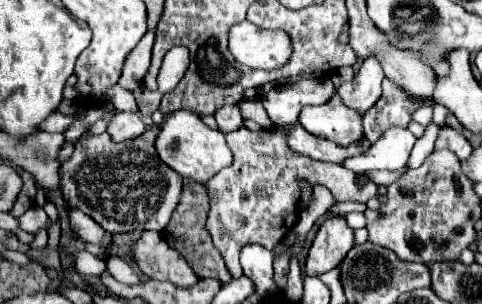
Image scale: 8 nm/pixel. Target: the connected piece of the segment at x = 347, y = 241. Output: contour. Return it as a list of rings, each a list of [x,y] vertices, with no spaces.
[[[339,216],[327,218],[319,226],[317,236],[309,248],[305,264],[307,276],[319,276],[323,272],[337,268],[353,244],[355,244],[355,230],[347,224],[347,220]]]

